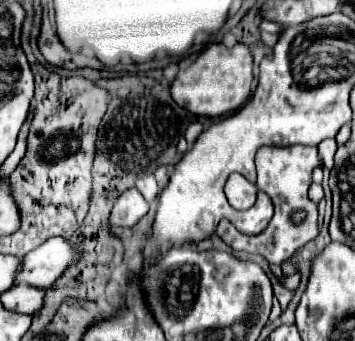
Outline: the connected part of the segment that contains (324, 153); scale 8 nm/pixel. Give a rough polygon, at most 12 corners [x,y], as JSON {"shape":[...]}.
{"shape":[[324,139],[318,145],[326,169],[334,165],[336,139]]}

